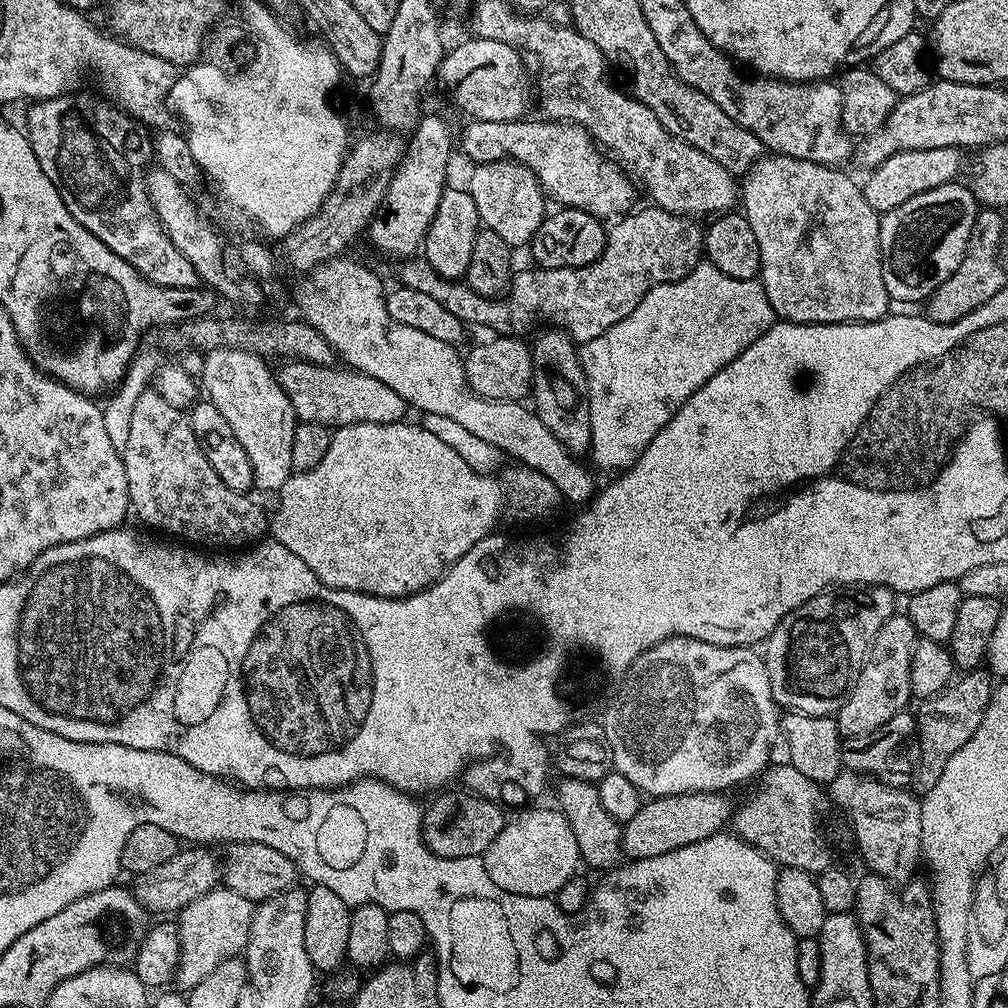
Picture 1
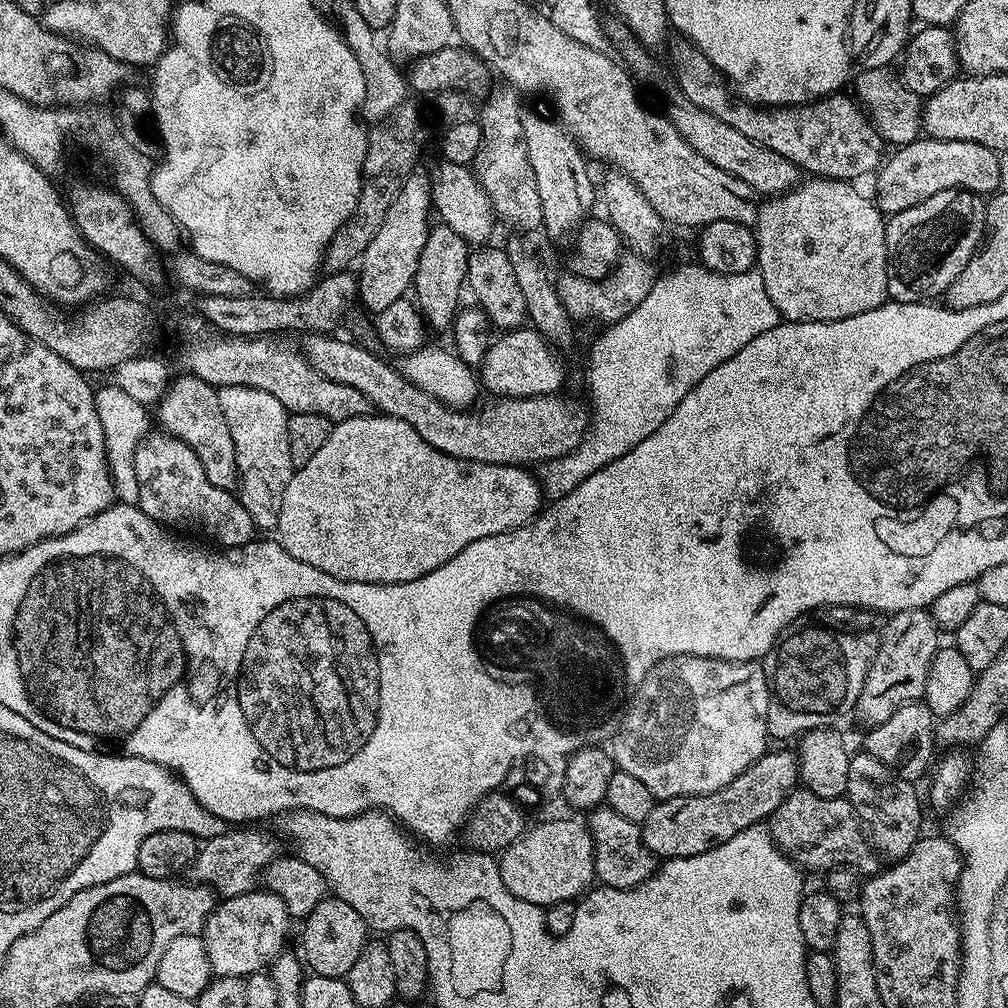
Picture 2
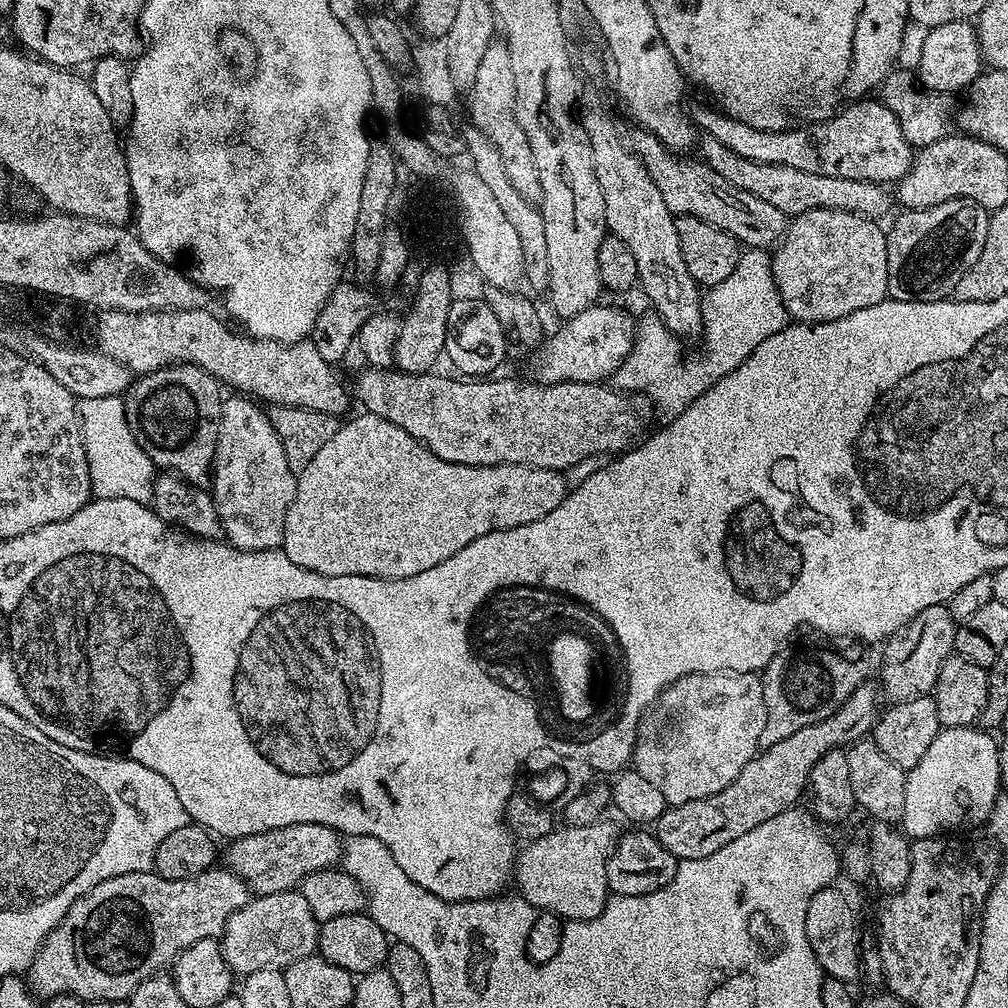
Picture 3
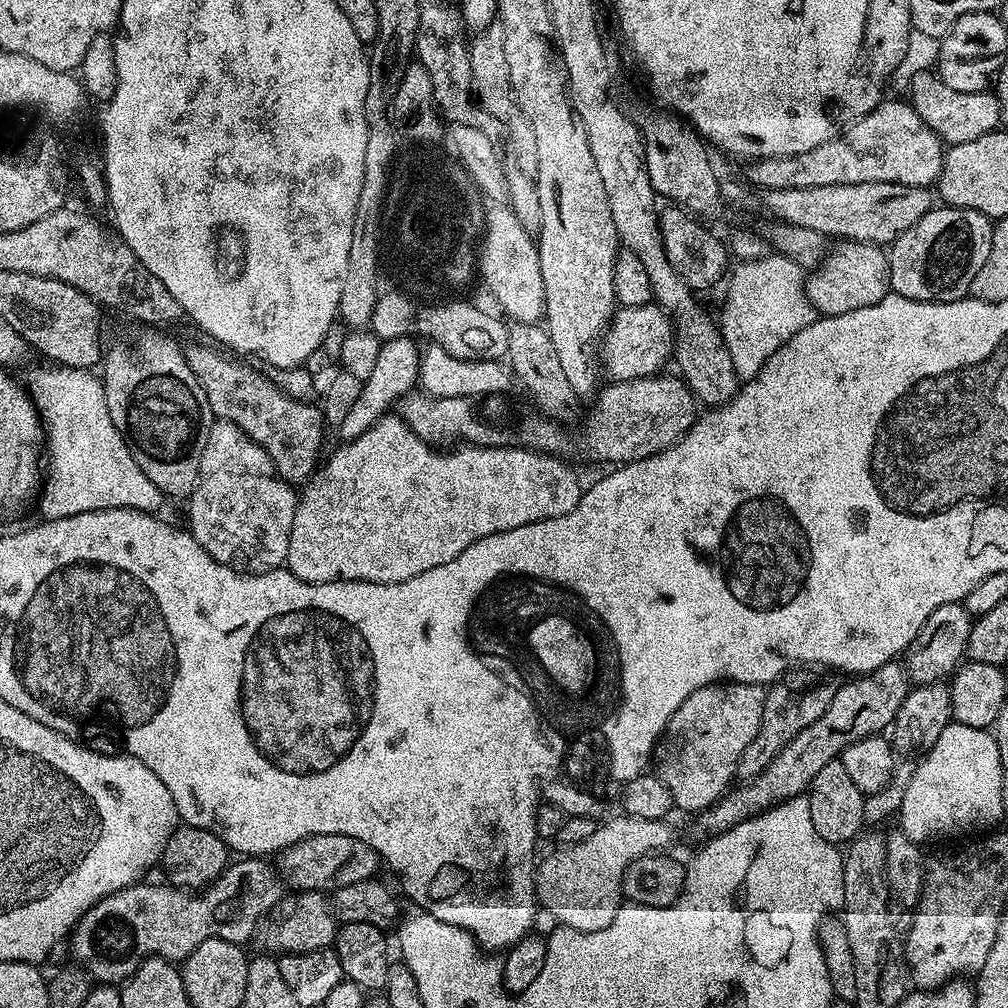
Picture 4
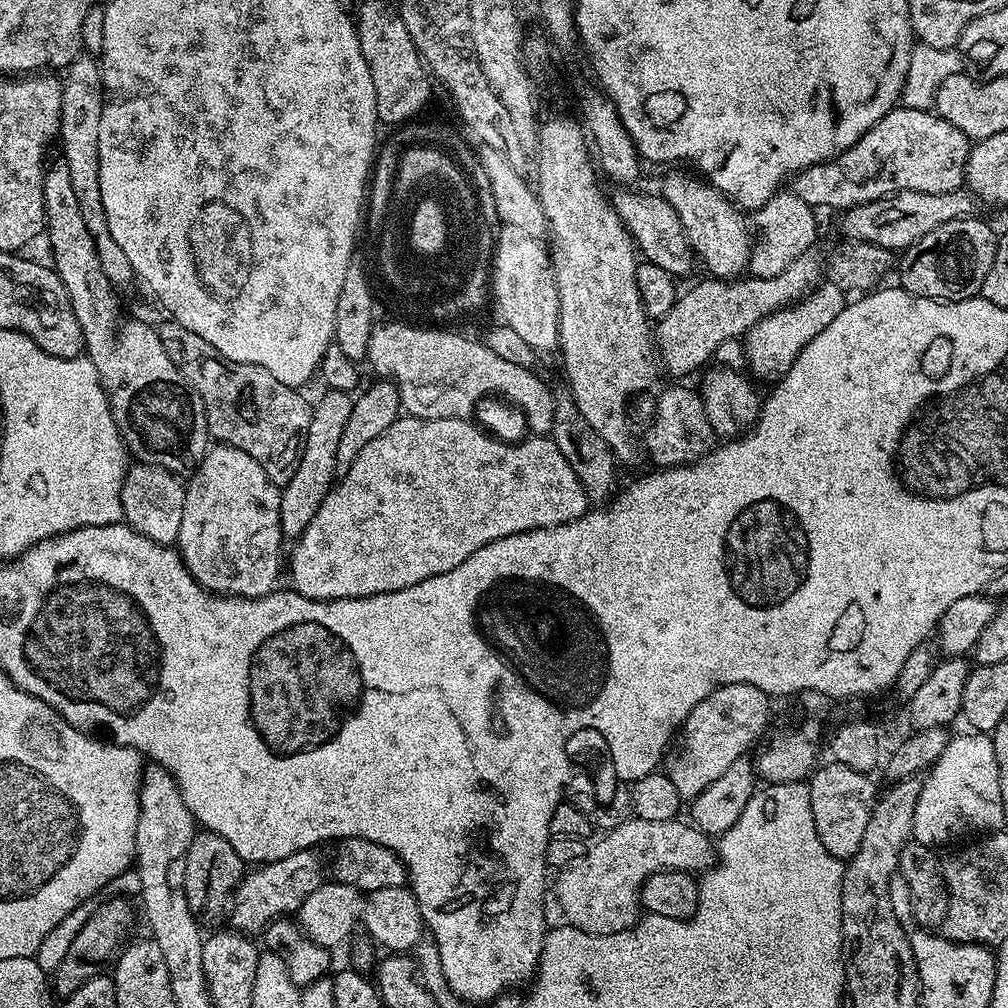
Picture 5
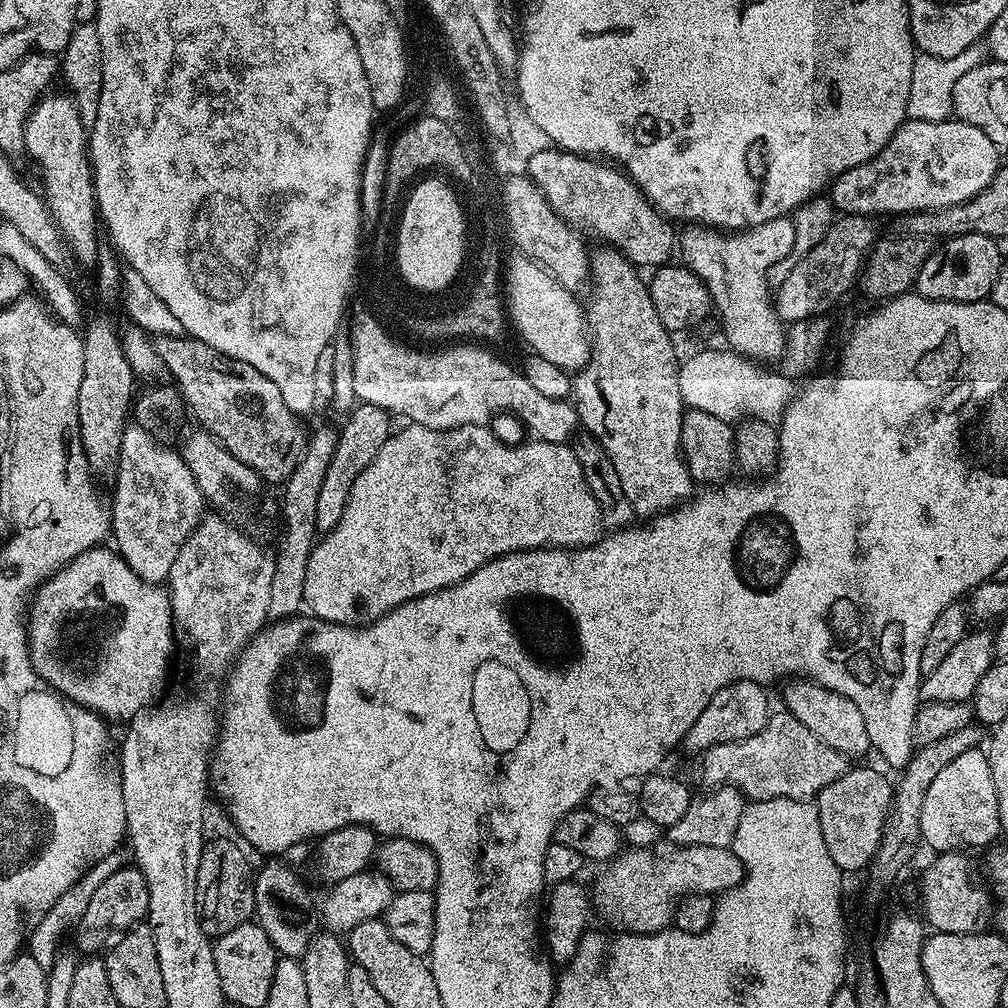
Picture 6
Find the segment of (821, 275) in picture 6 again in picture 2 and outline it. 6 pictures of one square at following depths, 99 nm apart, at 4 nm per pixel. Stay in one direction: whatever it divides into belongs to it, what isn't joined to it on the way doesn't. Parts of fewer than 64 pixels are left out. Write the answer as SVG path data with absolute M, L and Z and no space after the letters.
M531 326L513 328L500 334L500 337L489 343L484 360L478 365L478 380L485 389L488 388L496 398L530 398L531 396L551 396L559 393L564 384L564 364L560 361L561 353L553 348L548 341L538 335L536 329Z

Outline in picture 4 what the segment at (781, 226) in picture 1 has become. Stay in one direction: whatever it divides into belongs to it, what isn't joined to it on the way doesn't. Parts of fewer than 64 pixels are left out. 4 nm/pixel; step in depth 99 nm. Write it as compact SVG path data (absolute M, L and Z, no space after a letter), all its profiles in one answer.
M846 239L837 244L840 245L833 252L831 249L821 264L807 273L804 282L808 301L820 316L837 316L850 310L862 310L862 306L874 306L890 292L888 253L881 245Z

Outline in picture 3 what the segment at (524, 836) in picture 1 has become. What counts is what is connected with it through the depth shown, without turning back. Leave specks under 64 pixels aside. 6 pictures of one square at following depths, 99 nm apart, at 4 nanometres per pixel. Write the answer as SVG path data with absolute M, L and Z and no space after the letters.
M607 819L596 820L590 826L560 826L550 834L546 834L537 840L527 841L519 849L514 869L514 884L517 884L519 895L533 909L542 912L552 912L561 920L589 920L598 918L601 910L606 907L610 898L608 879L606 878L606 862L612 855L616 846L618 831L612 824L607 824Z

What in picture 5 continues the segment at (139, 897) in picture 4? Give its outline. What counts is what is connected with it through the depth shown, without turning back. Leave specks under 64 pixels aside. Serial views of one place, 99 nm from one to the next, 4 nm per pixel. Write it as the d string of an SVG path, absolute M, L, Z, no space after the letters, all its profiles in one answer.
M307 848L298 854L290 854L290 858L253 867L241 880L232 897L231 927L245 934L263 934L273 920L299 913L302 902L306 902L306 898L310 898L310 894L314 894L314 890L318 890L318 886L326 880L326 860L318 853Z

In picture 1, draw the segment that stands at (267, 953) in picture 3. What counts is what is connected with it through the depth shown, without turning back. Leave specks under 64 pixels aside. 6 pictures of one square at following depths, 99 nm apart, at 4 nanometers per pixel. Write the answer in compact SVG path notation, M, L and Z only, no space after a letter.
M223 886L212 888L202 898L194 898L194 902L180 909L180 965L176 967L174 977L177 989L191 990L223 960L239 957L245 951L253 909L253 901L242 898L242 894Z

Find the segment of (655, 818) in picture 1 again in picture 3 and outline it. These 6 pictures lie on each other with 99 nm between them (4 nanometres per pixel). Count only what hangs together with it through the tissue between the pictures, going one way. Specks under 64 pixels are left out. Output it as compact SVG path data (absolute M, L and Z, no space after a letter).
M875 683L872 684L859 684L854 694L850 694L850 698L846 698L843 706L830 714L830 718L814 722L814 726L802 726L802 730L790 734L790 738L782 738L782 742L774 742L774 746L757 752L754 759L742 766L742 774L738 774L726 790L718 790L718 794L710 798L665 807L654 825L656 841L670 850L677 861L706 858L706 854L722 850L722 846L754 830L754 826L762 826L762 822L774 818L774 814L797 807L801 803L800 795L805 795L808 779L818 758L825 756L832 748L855 744L875 728L882 711L882 692Z

